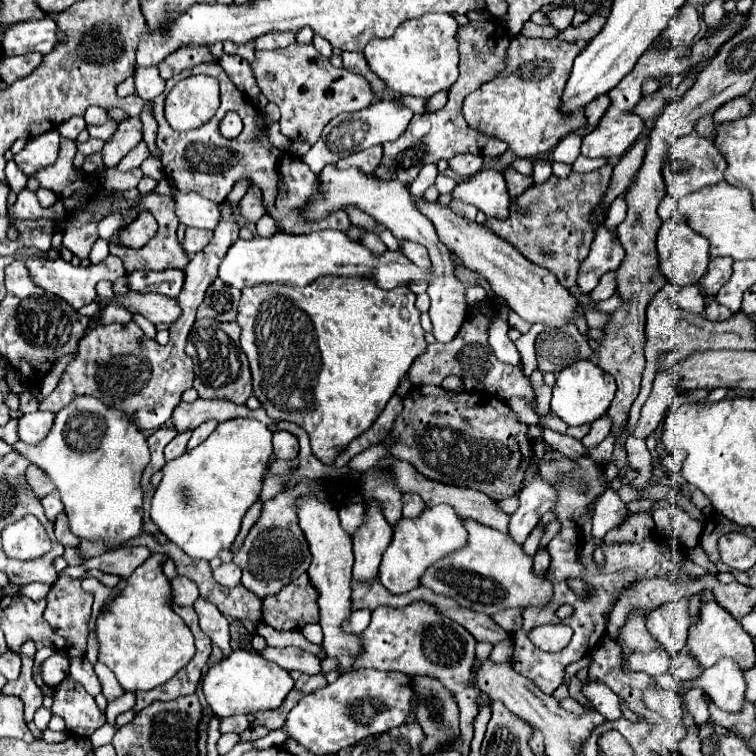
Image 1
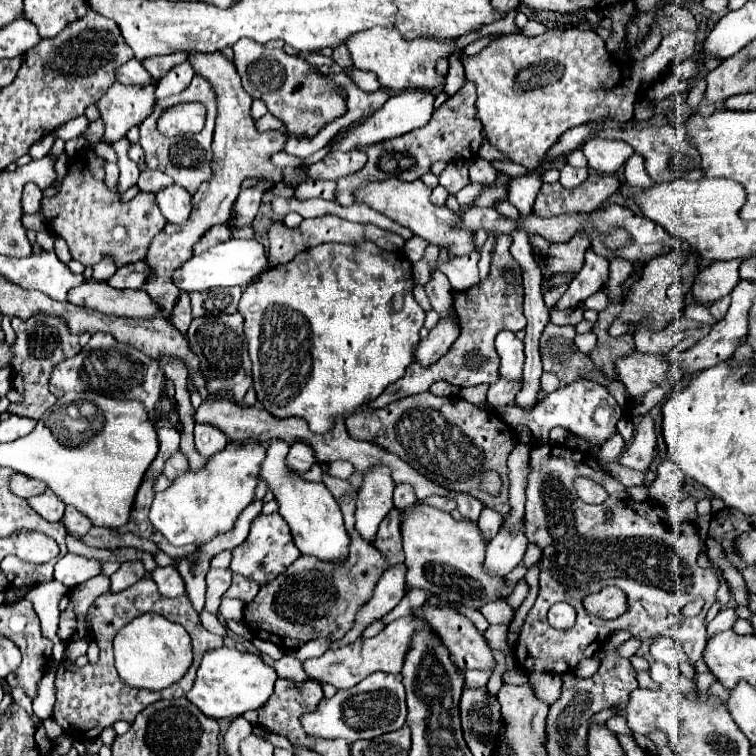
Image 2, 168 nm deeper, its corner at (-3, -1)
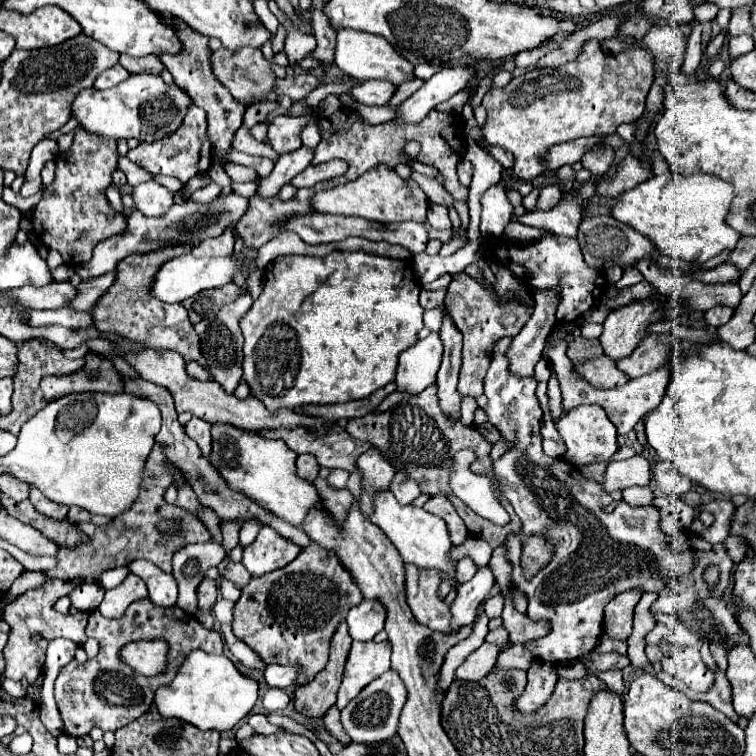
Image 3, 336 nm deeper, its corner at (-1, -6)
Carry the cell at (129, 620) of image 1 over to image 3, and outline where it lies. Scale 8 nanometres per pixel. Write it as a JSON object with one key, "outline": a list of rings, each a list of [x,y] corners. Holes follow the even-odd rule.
{"outline":[[[155,639],[153,643],[129,643],[129,647],[121,651],[121,659],[141,675],[157,675],[167,665],[167,647],[163,639]]]}

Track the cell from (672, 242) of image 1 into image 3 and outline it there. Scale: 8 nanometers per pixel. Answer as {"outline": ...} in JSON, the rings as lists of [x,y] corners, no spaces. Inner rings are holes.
{"outline":[[[659,297],[655,303],[643,301],[613,309],[607,315],[603,323],[603,333],[599,337],[605,357],[609,357],[611,361],[619,361],[631,355],[633,349],[647,335],[647,325],[663,319],[663,307],[665,297]]]}

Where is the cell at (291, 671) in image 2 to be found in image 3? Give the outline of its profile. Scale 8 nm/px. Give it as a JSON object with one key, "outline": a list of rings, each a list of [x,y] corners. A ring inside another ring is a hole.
{"outline":[[[331,707],[331,709],[327,711],[327,715],[323,717],[323,721],[325,721],[327,731],[329,731],[337,741],[341,741],[343,745],[347,745],[347,743],[351,741],[351,739],[349,739],[349,735],[345,733],[345,729],[343,729],[341,721],[339,721],[339,711],[337,711],[337,707]]]}

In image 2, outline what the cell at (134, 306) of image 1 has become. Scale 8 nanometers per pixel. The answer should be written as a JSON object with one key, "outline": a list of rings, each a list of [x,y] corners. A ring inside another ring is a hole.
{"outline":[[[87,280],[67,296],[71,304],[93,308],[103,314],[115,314],[125,318],[155,318],[161,314],[161,306],[145,294],[145,290],[115,290],[109,284]]]}

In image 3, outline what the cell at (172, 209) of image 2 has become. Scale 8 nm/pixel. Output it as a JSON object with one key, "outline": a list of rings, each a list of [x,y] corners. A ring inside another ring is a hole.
{"outline":[[[145,181],[133,187],[131,191],[135,209],[139,209],[143,215],[161,215],[161,211],[169,209],[169,203],[173,203],[173,193],[159,185],[157,181]]]}

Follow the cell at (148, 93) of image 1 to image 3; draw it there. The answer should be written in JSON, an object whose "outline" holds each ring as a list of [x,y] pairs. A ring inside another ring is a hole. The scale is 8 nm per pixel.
{"outline":[[[117,63],[117,65],[113,65],[111,69],[103,71],[103,73],[95,79],[93,87],[95,87],[95,89],[109,89],[109,87],[119,85],[125,77],[129,77],[129,71],[125,71],[125,69]]]}

